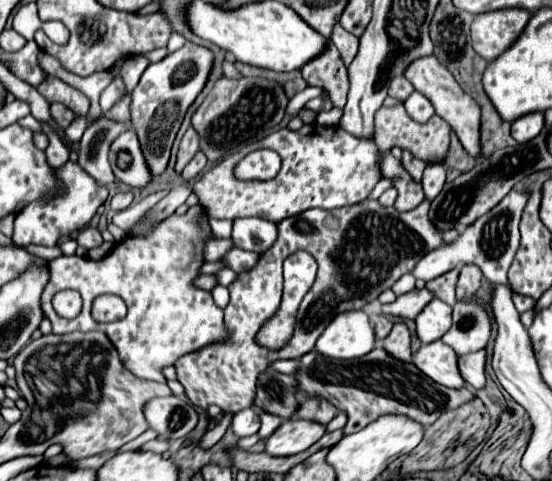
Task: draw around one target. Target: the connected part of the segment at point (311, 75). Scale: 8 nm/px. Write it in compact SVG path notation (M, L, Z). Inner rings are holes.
M329 42L329 48L311 60L309 64L303 66L301 70L305 82L309 86L317 86L329 92L331 102L341 108L347 100L347 90L349 90L349 80L347 80L347 68L341 64L337 48Z

